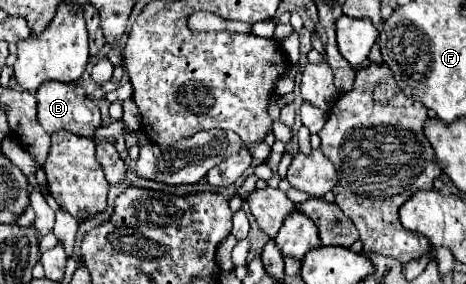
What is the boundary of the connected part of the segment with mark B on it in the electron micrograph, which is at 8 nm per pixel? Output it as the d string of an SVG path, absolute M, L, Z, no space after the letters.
M50 81L38 87L36 99L38 99L38 121L48 133L68 129L72 133L92 137L94 129L100 127L100 109L86 97L86 91L76 83L62 85L60 81Z

